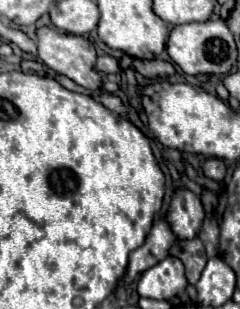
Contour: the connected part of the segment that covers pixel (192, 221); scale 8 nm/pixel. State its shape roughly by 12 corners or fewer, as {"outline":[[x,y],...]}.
{"outline":[[178,190],[168,222],[180,240],[198,234],[204,208],[190,190]]}

